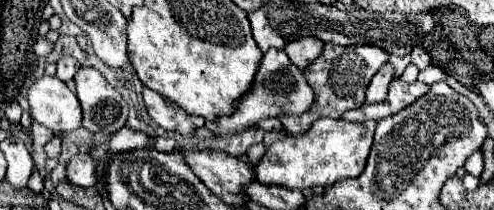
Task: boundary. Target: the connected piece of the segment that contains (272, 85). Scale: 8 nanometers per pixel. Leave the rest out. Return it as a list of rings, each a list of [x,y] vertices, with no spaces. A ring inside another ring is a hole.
[[[269,49],[263,55],[261,67],[259,67],[259,71],[257,71],[257,75],[253,79],[253,85],[251,85],[249,93],[245,93],[245,97],[241,97],[235,103],[233,113],[231,115],[223,115],[217,121],[207,121],[205,127],[211,129],[215,135],[223,135],[223,137],[237,135],[237,133],[247,131],[249,127],[253,127],[255,123],[259,123],[261,119],[267,119],[267,117],[301,115],[307,109],[311,109],[313,101],[315,101],[315,93],[313,93],[313,87],[305,81],[303,71],[289,61],[285,51]]]

